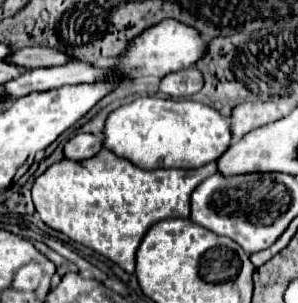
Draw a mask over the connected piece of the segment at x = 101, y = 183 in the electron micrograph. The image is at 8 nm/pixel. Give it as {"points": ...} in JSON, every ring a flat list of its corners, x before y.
{"points":[[105,147,89,159,53,163,35,179,33,203,45,225,133,273,135,251,147,229,169,217,189,217,191,193,215,171,215,161,199,169,141,169]]}

